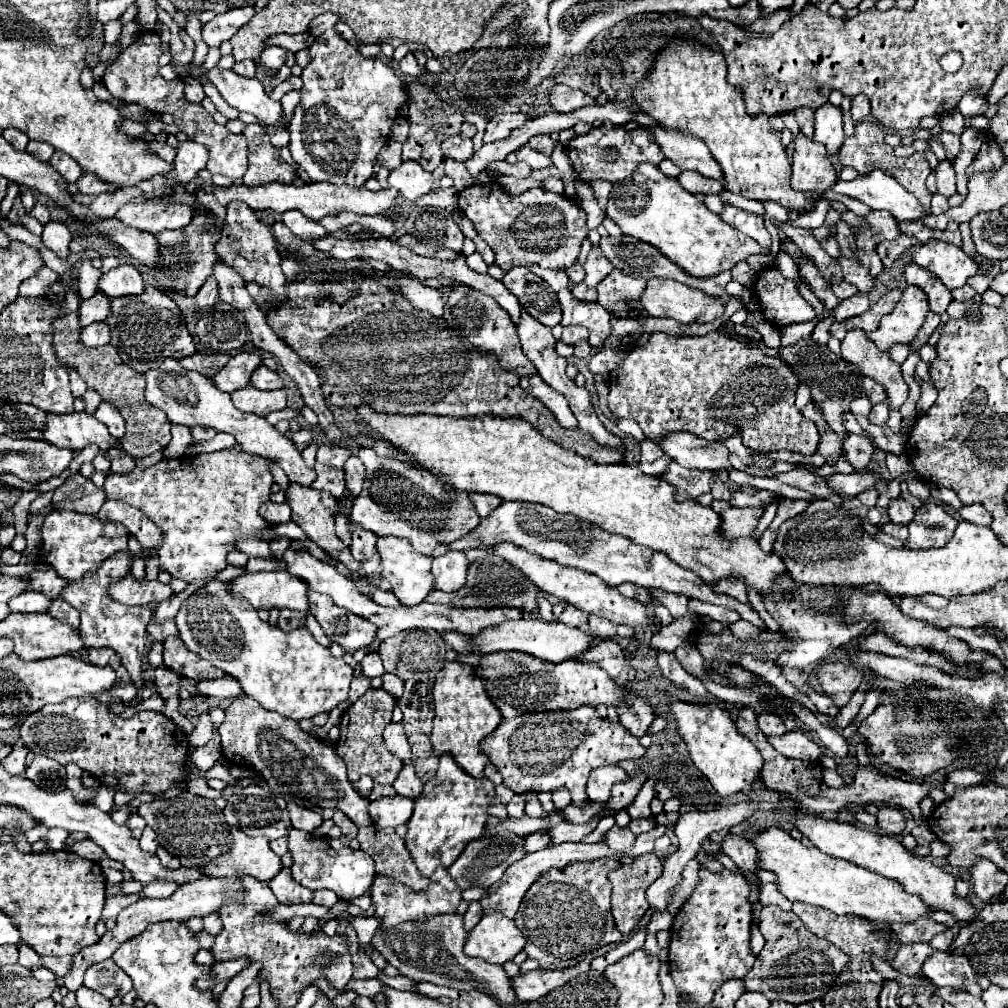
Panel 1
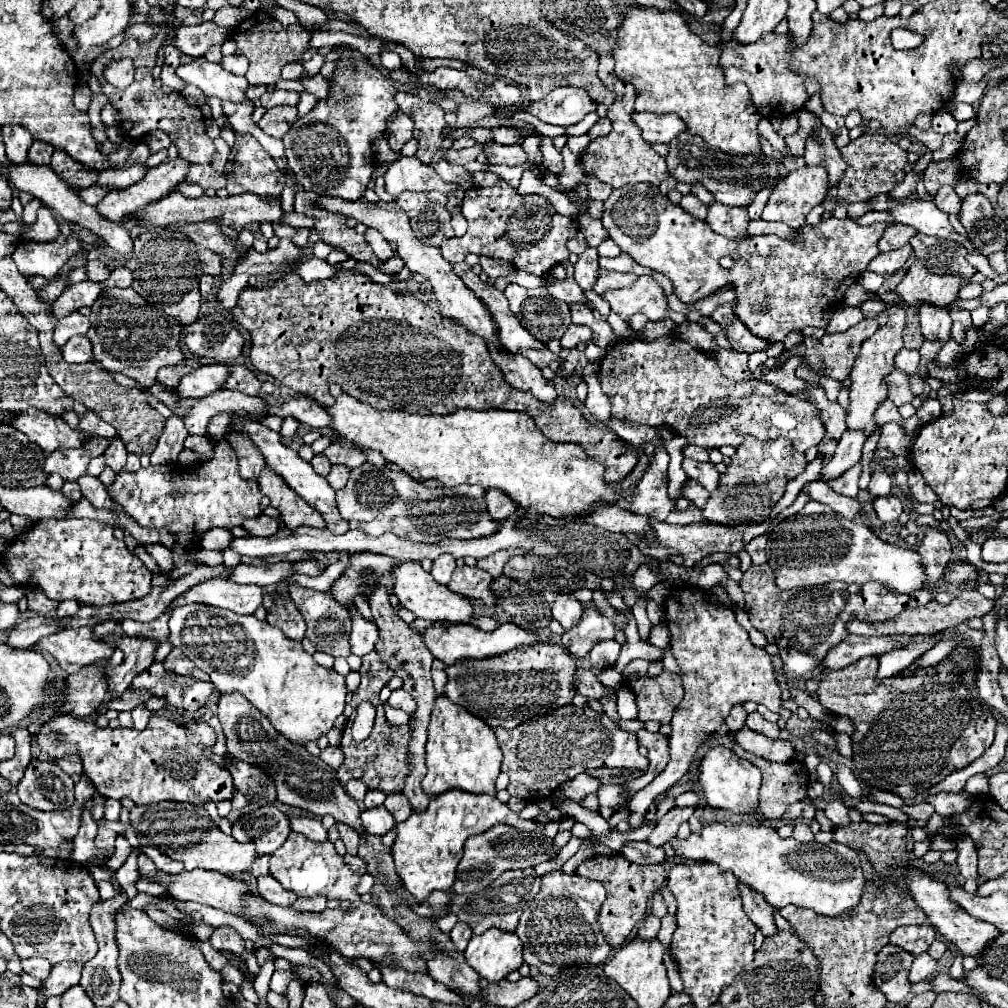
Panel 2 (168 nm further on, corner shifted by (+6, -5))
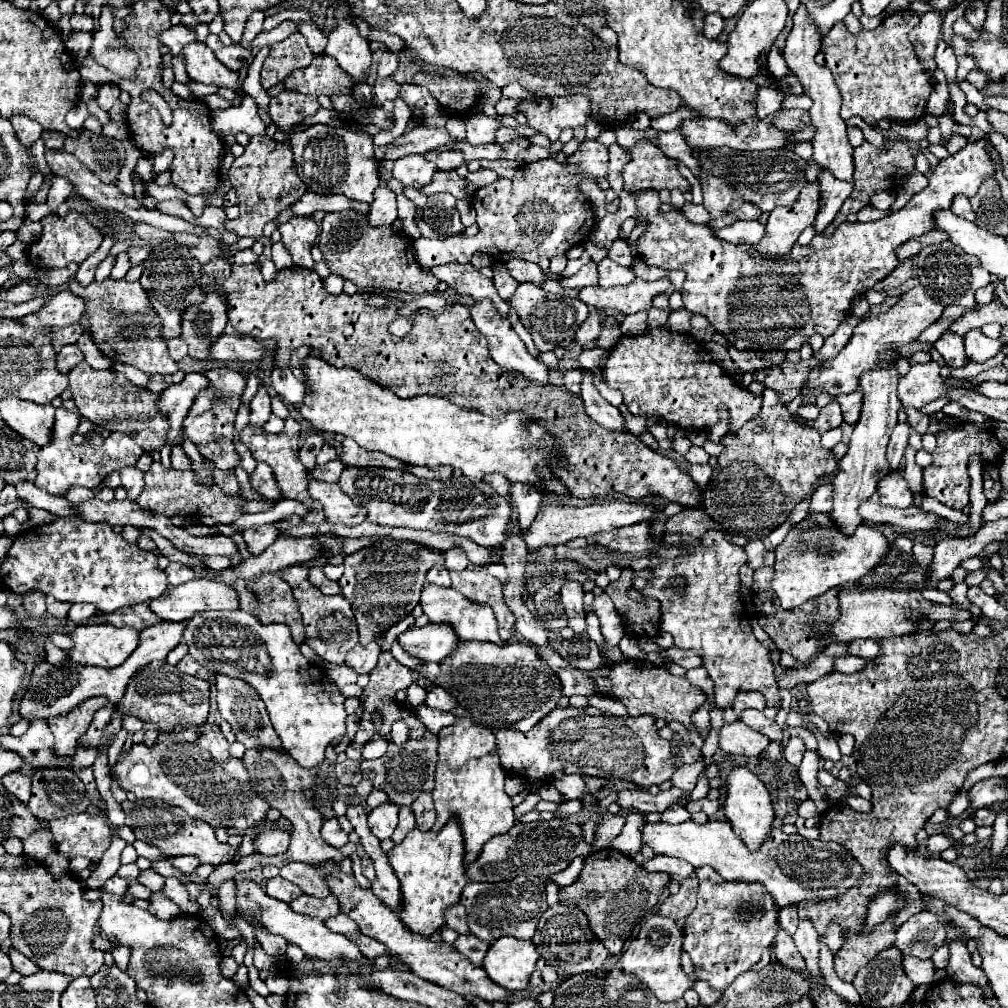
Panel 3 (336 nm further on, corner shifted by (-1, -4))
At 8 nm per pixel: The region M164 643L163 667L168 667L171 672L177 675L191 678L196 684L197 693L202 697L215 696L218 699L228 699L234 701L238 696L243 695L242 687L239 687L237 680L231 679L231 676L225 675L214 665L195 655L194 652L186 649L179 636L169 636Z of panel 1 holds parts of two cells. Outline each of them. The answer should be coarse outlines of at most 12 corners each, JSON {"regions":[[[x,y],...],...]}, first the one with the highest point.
{"regions":[[[179,636],[164,643],[163,667],[201,680],[224,677],[214,665],[186,649]],[[228,675],[217,680],[198,681],[202,697],[232,701],[243,695],[237,680]]]}

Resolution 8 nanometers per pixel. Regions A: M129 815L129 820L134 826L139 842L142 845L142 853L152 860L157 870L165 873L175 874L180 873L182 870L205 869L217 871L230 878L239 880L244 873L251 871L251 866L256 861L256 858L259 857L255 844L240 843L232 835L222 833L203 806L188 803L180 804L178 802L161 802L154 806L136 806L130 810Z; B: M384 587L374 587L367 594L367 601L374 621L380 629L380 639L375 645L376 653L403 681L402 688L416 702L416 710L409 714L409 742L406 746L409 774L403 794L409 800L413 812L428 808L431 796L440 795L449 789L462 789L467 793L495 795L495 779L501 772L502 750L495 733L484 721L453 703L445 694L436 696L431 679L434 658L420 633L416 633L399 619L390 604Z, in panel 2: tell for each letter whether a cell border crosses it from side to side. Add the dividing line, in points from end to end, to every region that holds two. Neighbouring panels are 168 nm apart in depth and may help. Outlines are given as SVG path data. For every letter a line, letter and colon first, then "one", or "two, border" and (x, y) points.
A: two, border (142, 846), (149, 845), (157, 848), (164, 854), (177, 860), (184, 869)
B: two, border (437, 696), (432, 704), (426, 730), (426, 771), (421, 780), (422, 788), (430, 796)

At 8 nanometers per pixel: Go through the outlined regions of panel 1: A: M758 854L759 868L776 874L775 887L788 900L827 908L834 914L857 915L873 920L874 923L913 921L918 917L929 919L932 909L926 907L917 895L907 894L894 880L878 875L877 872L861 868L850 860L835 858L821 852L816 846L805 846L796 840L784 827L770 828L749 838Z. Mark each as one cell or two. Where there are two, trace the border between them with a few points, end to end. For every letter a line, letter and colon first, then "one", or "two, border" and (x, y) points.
A: one

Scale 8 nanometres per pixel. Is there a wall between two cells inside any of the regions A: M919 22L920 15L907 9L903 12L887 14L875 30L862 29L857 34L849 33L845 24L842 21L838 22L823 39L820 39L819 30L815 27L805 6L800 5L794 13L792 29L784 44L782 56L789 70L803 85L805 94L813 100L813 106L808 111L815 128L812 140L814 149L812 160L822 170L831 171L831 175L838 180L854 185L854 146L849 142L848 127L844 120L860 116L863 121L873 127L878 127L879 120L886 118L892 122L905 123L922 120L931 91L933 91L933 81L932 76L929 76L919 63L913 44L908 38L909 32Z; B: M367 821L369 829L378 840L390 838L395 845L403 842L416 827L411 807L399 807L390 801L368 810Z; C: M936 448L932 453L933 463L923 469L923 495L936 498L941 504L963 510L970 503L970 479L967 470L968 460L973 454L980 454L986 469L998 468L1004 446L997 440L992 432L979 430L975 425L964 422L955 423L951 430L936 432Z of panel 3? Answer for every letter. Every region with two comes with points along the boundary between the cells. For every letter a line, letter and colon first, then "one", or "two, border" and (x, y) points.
A: two, border (822, 39), (815, 60), (825, 66), (834, 79), (841, 96), (839, 114), (843, 121)
B: two, border (400, 807), (397, 815), (397, 824), (390, 837)
C: one

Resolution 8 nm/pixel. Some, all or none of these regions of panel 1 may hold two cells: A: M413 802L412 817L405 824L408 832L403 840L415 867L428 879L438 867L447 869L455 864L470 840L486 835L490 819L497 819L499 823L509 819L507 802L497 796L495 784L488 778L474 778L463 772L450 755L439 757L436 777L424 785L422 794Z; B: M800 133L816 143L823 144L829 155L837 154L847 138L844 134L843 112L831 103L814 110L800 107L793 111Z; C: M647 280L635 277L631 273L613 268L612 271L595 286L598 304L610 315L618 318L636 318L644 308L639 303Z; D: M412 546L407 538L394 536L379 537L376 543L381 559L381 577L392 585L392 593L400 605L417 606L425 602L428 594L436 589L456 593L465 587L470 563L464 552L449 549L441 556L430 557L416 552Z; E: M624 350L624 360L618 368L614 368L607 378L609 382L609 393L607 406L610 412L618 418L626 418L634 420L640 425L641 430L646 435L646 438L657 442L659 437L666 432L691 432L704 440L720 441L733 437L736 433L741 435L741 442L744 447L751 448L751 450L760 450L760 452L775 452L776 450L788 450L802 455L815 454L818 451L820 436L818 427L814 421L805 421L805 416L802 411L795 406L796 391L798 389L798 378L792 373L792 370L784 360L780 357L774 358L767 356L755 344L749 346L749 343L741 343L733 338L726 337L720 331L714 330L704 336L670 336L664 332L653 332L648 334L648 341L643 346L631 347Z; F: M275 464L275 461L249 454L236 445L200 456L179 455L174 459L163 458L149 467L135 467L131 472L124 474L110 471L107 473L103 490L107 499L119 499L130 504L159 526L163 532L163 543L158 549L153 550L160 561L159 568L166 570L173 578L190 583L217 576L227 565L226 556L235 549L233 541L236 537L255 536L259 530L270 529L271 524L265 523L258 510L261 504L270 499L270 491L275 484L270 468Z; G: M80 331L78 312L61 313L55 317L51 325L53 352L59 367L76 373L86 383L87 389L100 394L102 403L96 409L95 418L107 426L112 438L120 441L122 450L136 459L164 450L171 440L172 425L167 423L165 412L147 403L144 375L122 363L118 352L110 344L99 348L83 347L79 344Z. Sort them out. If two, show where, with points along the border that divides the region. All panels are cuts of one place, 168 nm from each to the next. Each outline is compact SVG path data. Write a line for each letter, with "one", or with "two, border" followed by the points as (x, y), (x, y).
A: one
B: two, border (815, 110), (814, 130), (811, 138)
C: one
D: two, border (433, 557), (430, 570), (436, 588)
E: one
F: one
G: two, border (102, 401), (111, 403), (124, 421), (125, 431), (120, 441)

